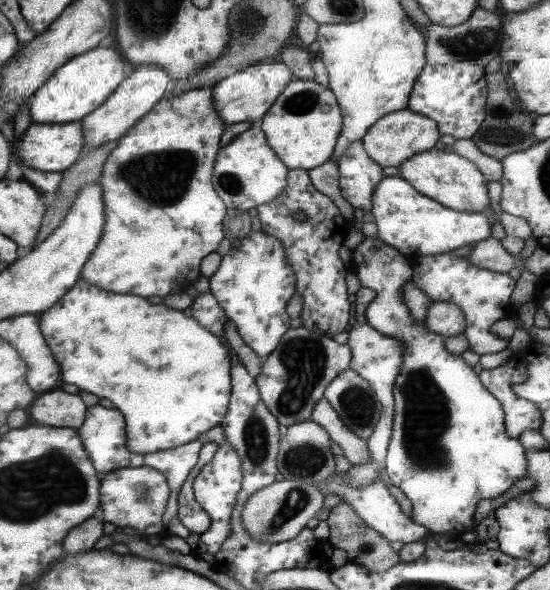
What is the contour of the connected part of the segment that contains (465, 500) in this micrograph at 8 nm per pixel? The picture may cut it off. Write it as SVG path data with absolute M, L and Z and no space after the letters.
M365 237L352 250L350 261L362 287L373 290L376 297L366 309L367 322L374 330L396 338L403 347L401 373L396 389L396 417L393 434L386 457L386 473L391 485L402 490L412 503L410 517L414 522L428 528L431 536L448 535L460 538L474 527L473 518L480 500L492 500L504 495L522 478L526 478L529 460L522 442L512 438L505 427L505 412L501 402L486 390L481 378L465 362L463 356L453 355L445 346L445 337L430 332L410 315L410 309L402 299L402 286L413 278L413 260L407 258L382 239Z

